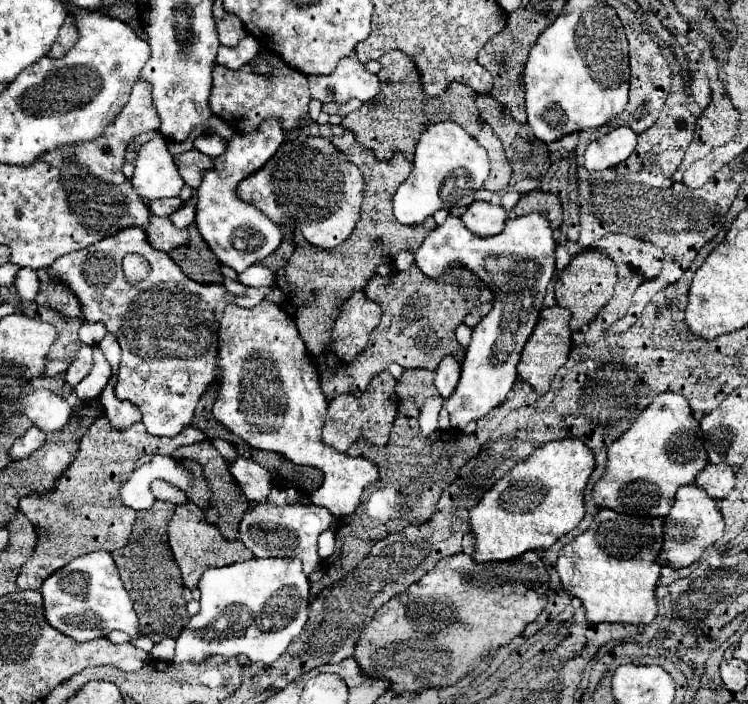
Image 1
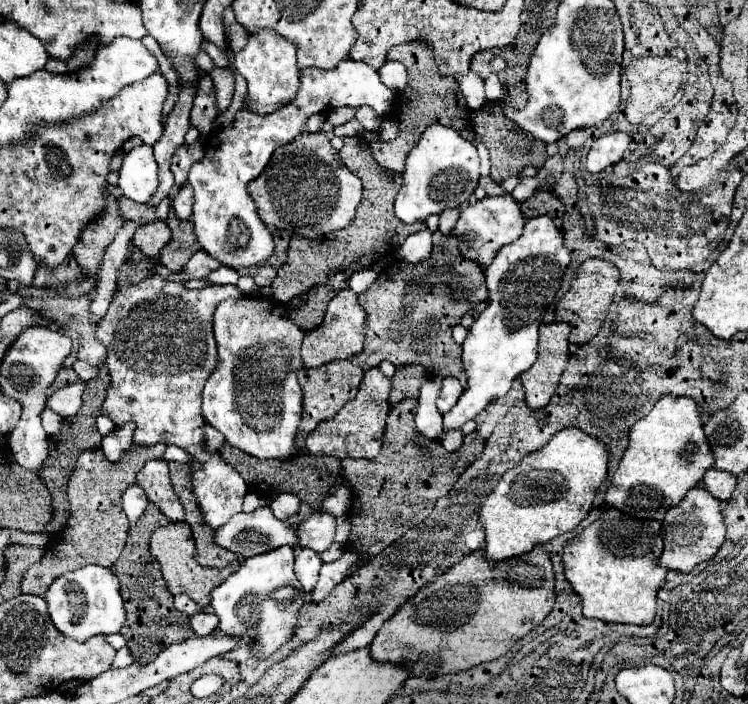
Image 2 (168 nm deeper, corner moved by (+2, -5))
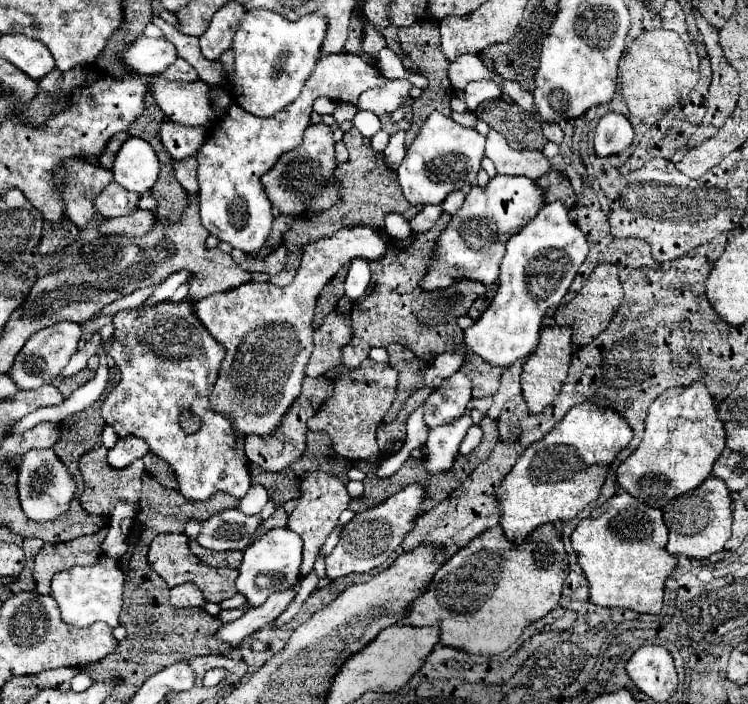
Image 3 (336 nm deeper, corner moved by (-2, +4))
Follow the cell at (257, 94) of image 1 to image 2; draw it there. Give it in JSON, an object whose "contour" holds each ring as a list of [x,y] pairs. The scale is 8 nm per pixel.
{"contour":[[[204,74],[202,80],[198,82],[198,92],[192,102],[190,126],[194,126],[200,134],[208,134],[212,130],[214,118],[216,118],[214,86],[212,86],[212,78],[208,74]]]}

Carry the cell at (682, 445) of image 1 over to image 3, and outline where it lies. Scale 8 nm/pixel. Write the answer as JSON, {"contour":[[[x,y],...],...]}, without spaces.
{"contour":[[[692,383],[688,387],[678,387],[678,389],[664,391],[656,401],[652,401],[644,425],[646,427],[644,427],[642,443],[618,467],[616,477],[618,477],[618,485],[626,493],[636,497],[638,501],[648,503],[650,507],[664,507],[670,499],[696,489],[706,477],[710,477],[716,457],[724,451],[726,431],[724,431],[722,421],[716,415],[714,399],[712,399],[712,395],[708,393],[708,389],[702,383]]]}

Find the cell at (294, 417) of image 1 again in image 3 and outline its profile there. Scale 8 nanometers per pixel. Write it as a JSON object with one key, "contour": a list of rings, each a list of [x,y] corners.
{"contour":[[[370,227],[340,229],[334,237],[326,237],[304,247],[302,263],[290,285],[276,287],[272,283],[246,283],[240,285],[238,289],[230,289],[230,293],[214,293],[214,297],[206,297],[198,301],[196,315],[210,331],[210,335],[226,349],[226,357],[222,361],[218,381],[212,389],[212,401],[210,401],[212,409],[226,415],[228,421],[232,421],[234,429],[238,429],[244,435],[268,437],[270,433],[274,433],[274,427],[278,429],[282,415],[288,413],[290,405],[298,399],[298,393],[302,391],[302,381],[306,377],[304,367],[314,347],[312,317],[314,317],[318,293],[346,263],[350,263],[356,257],[374,261],[382,257],[382,253],[386,253],[386,245],[388,245],[386,237],[382,237],[378,231]]]}

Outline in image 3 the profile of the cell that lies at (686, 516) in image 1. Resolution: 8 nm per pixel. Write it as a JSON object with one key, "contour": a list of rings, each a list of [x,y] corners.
{"contour":[[[708,477],[700,487],[694,491],[672,499],[662,511],[664,521],[670,531],[668,537],[668,553],[672,555],[686,555],[692,559],[706,559],[724,549],[724,543],[730,539],[732,527],[732,499],[726,483],[718,477]]]}

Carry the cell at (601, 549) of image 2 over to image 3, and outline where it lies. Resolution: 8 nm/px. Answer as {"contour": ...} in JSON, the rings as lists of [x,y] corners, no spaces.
{"contour":[[[620,493],[582,519],[570,539],[588,579],[592,603],[636,613],[660,613],[664,581],[678,561],[676,555],[666,553],[668,529],[660,509],[642,505],[628,493]]]}

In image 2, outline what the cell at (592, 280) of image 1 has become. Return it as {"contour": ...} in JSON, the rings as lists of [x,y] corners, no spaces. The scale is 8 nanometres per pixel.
{"contour":[[[586,260],[580,264],[572,278],[572,286],[568,294],[558,302],[556,306],[556,322],[566,322],[572,328],[570,342],[572,344],[588,344],[600,330],[600,326],[606,320],[614,290],[618,286],[618,268],[612,262],[606,260]]]}

